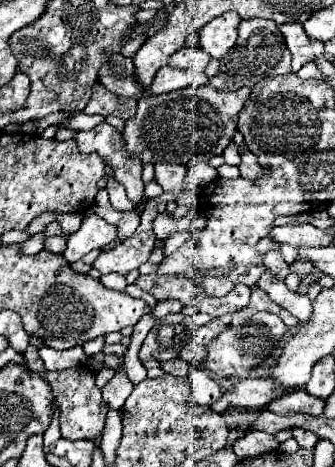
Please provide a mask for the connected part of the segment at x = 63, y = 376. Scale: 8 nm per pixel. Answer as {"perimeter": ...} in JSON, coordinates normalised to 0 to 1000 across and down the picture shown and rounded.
{"perimeter":[[[221,786],[191,794],[125,794],[125,807],[155,824],[179,872],[179,923],[191,940],[293,940],[316,901],[316,863],[299,833],[281,824],[281,794],[269,786]]]}

